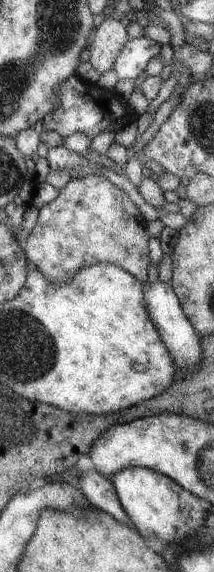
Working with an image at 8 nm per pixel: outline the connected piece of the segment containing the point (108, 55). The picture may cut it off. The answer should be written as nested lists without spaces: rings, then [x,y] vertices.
[[[101,17],[98,27],[94,28],[94,37],[88,43],[88,62],[98,73],[108,71],[125,41],[128,41],[128,35],[120,20]]]

